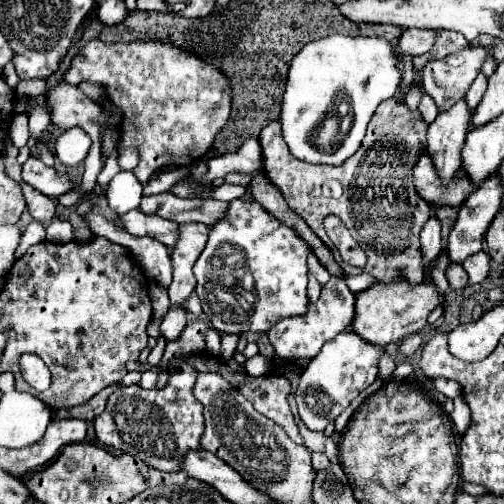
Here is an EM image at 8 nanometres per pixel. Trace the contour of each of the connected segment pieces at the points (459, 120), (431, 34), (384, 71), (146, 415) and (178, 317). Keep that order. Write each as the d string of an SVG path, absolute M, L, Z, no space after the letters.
M459 100L449 112L439 112L435 122L427 128L427 154L433 160L433 166L439 172L441 184L447 186L461 164L461 148L467 136L467 122L471 118L471 110L465 100Z
M409 28L403 32L401 40L399 40L399 50L419 56L419 54L427 54L433 46L437 38L437 30L431 28Z
M337 34L307 42L291 60L279 116L291 154L307 164L325 166L341 166L351 158L361 146L377 106L399 90L397 62L399 52L383 38Z
M173 360L169 384L163 390L143 390L137 384L117 388L109 396L105 412L95 418L97 440L115 450L129 452L141 458L145 464L163 472L179 472L183 464L181 458L185 458L189 450L201 450L199 438L205 430L203 406L191 394L195 378L197 372L191 364L183 360Z
M173 306L167 312L167 316L163 318L163 322L161 322L161 332L163 332L165 340L177 340L181 336L181 332L183 332L185 324L187 324L187 318L185 318L183 308L181 306Z

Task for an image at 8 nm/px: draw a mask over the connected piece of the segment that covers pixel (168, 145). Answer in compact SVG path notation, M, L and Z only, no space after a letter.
M91 40L75 56L65 80L73 86L85 80L97 82L121 110L135 110L135 124L121 124L117 150L123 146L139 150L141 160L133 174L141 184L147 184L163 168L183 168L205 156L231 112L231 92L225 76L211 64L185 56L169 44L105 44Z

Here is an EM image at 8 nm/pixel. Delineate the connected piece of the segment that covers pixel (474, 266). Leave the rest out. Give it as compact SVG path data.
M481 250L481 252L473 254L473 256L469 256L469 258L463 262L463 268L465 268L467 276L469 276L467 286L473 286L473 284L477 284L477 282L483 282L485 276L487 276L487 272L489 272L489 256Z

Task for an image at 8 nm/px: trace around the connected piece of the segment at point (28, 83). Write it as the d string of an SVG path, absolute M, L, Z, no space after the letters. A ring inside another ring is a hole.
M19 80L15 86L15 94L17 96L29 96L29 98L37 98L39 94L43 94L47 88L45 80Z

